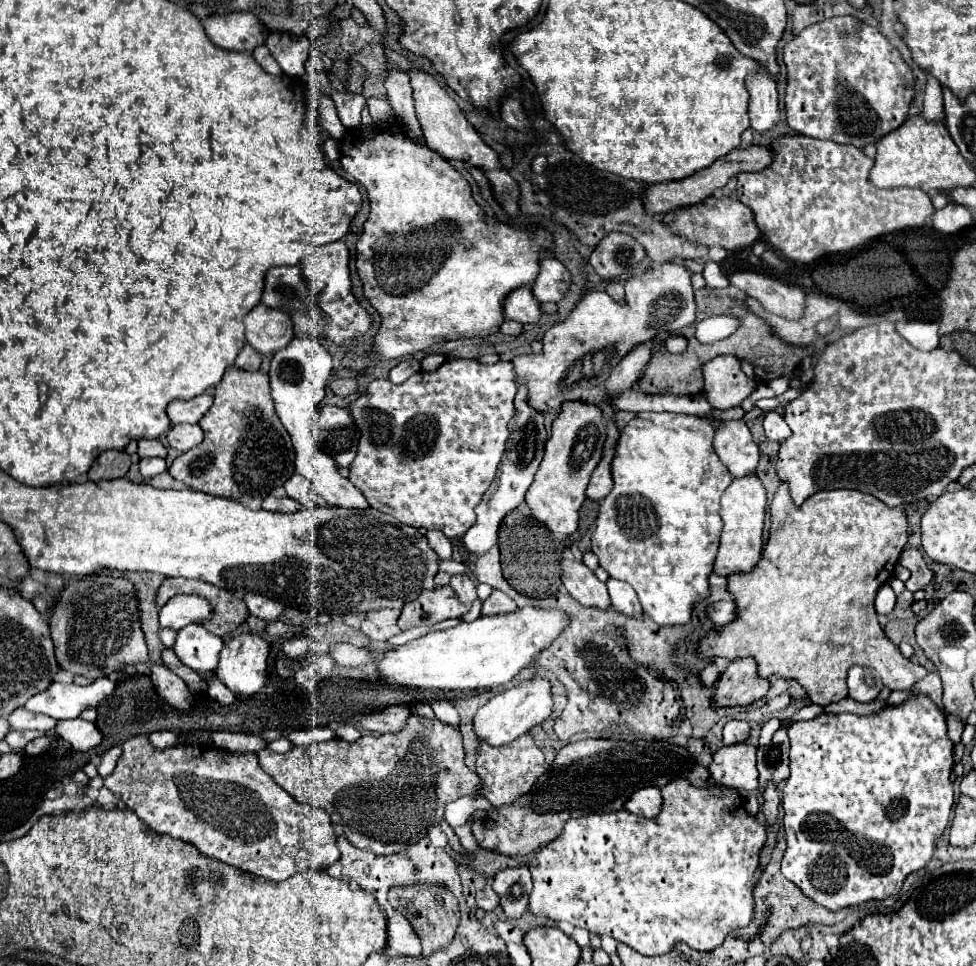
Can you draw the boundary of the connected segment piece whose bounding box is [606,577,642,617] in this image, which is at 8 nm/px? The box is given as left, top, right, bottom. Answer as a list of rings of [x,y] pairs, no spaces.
[[[612,577],[606,581],[606,585],[608,585],[608,593],[610,593],[610,599],[612,599],[612,605],[616,609],[620,609],[626,615],[636,615],[636,617],[642,613],[640,601],[638,601],[636,591],[632,589],[632,585],[628,585],[626,581],[616,581]]]

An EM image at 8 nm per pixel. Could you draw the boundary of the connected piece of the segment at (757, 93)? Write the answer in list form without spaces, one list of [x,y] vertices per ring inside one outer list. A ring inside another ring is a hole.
[[[760,67],[756,73],[748,75],[750,93],[750,129],[756,133],[766,133],[780,121],[780,105],[776,83],[768,77],[766,69]]]

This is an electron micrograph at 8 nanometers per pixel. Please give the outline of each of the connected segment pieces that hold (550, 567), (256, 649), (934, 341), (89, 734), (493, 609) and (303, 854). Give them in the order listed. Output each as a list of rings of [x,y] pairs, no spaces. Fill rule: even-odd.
[[[514,509],[508,513],[508,517],[500,525],[498,533],[498,547],[502,555],[502,571],[506,581],[522,595],[534,595],[534,587],[548,585],[548,581],[560,579],[560,561],[562,561],[562,549],[564,545],[552,541],[552,533],[544,529],[544,525],[536,521],[524,521],[528,519],[522,515],[522,511]]]
[[[244,631],[224,643],[216,673],[232,693],[250,697],[266,685],[268,655],[268,641],[252,631]]]
[[[900,319],[896,321],[896,331],[902,339],[906,339],[914,349],[930,351],[938,347],[938,323],[918,321],[918,319]]]
[[[80,717],[58,721],[56,723],[56,733],[64,741],[68,741],[72,745],[72,749],[76,749],[76,751],[88,751],[102,741],[102,735],[96,729],[96,725],[90,723],[90,721],[80,719]]]
[[[494,589],[492,595],[484,601],[482,605],[482,615],[496,615],[496,613],[510,613],[510,611],[516,611],[516,603],[502,591]]]
[[[136,735],[132,739],[128,739],[124,745],[122,745],[122,757],[118,759],[118,765],[114,769],[112,775],[108,775],[104,779],[104,787],[110,789],[112,793],[118,793],[122,797],[122,801],[128,805],[128,809],[132,809],[152,831],[156,833],[166,833],[170,837],[176,837],[176,839],[182,839],[182,841],[188,841],[192,845],[196,845],[204,855],[212,857],[212,859],[218,859],[226,865],[232,865],[244,873],[252,873],[256,877],[264,877],[268,881],[284,881],[288,879],[290,875],[294,873],[300,873],[304,869],[328,869],[334,861],[338,861],[340,857],[340,851],[336,847],[336,833],[334,829],[330,827],[330,817],[328,813],[324,813],[322,809],[312,809],[308,805],[300,805],[296,799],[292,799],[284,789],[280,789],[272,777],[268,777],[268,773],[264,773],[264,769],[260,767],[260,761],[258,761],[258,755],[254,753],[228,753],[224,749],[216,749],[212,745],[174,745],[170,749],[156,749],[152,747],[148,735]]]

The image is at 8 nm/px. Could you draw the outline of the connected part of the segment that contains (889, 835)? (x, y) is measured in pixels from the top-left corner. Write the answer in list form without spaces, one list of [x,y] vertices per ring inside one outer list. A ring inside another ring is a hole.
[[[912,695],[906,703],[886,705],[868,717],[820,713],[810,721],[792,723],[788,737],[790,777],[782,791],[788,849],[782,859],[782,875],[830,911],[896,895],[906,875],[932,859],[936,839],[944,833],[954,803],[950,783],[954,743],[946,735],[940,707],[928,695]]]

